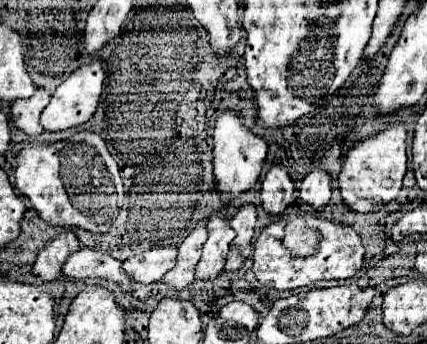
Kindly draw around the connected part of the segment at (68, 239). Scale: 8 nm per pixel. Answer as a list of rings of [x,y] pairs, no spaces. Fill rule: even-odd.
[[[66,230],[64,234],[48,242],[48,246],[38,254],[38,260],[32,266],[32,274],[44,282],[58,280],[62,276],[62,266],[68,260],[70,252],[74,254],[78,252],[78,248],[80,248],[78,238],[74,236],[74,232]]]

